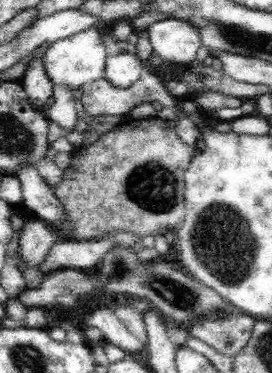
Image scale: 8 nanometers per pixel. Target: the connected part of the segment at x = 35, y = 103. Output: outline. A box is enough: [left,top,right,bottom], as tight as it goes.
[19,56,54,113]

